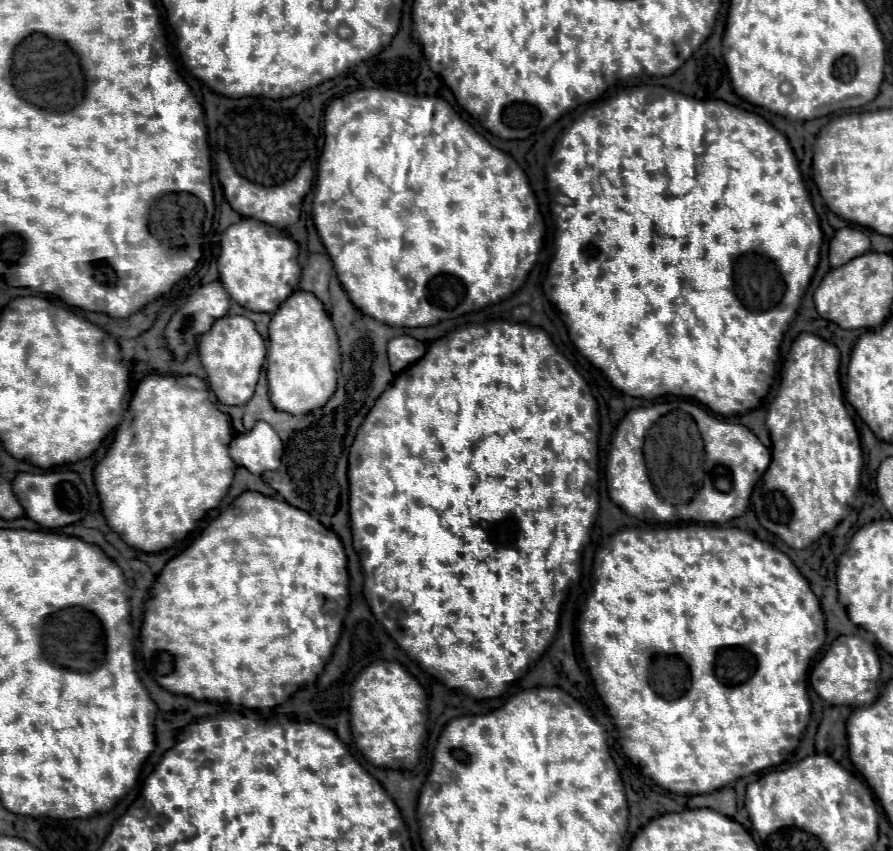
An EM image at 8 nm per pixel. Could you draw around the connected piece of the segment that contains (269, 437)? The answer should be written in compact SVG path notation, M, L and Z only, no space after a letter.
M256 422L250 432L234 436L230 442L230 456L238 466L244 466L252 474L276 470L280 466L282 440L270 424Z

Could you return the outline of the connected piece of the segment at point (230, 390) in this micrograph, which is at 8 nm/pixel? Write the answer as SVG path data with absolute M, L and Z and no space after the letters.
M224 316L200 338L198 356L218 402L226 406L242 406L254 394L254 386L266 358L266 342L256 332L252 320L244 316Z

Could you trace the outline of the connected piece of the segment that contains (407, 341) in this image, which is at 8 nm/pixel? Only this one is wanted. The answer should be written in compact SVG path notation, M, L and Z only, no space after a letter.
M398 336L388 342L388 358L392 372L402 372L426 354L426 344L412 336Z

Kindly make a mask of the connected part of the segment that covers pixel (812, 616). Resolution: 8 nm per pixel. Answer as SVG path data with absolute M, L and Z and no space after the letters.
M691 522L682 526L623 528L610 538L608 546L598 550L593 575L598 576L591 576L592 584L588 584L586 604L580 614L580 648L596 690L620 732L622 752L640 768L642 775L670 793L704 794L724 788L742 776L780 766L793 756L810 716L809 685L806 685L810 664L822 648L826 632L816 594L784 552L737 527Z

